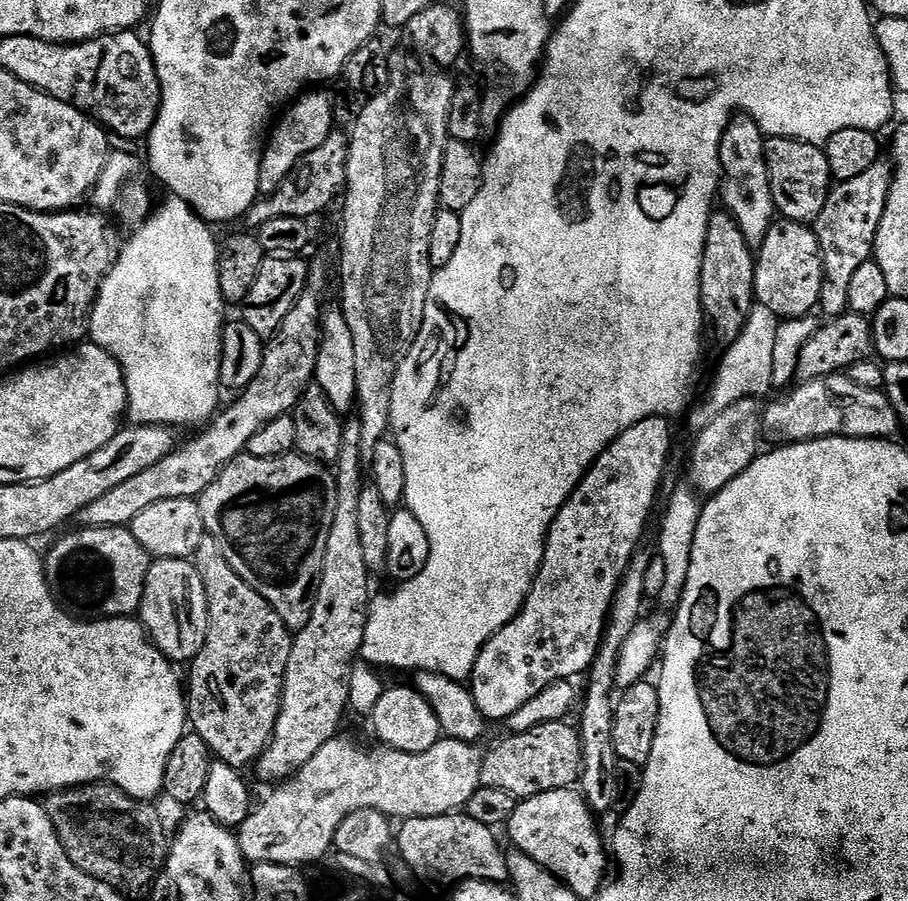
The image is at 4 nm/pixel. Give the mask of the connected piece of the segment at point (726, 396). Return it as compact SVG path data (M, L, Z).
M761 304L753 305L750 318L742 334L723 353L720 360L720 369L717 370L706 408L710 414L728 409L736 401L763 397L762 394L771 391L772 367L774 355L775 332L778 325L778 317L766 306Z

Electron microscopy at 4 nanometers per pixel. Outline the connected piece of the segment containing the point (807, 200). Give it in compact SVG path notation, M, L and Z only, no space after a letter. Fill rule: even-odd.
M768 136L764 141L764 157L777 213L786 220L815 225L818 214L822 214L822 206L826 206L826 198L834 187L827 151L819 144Z

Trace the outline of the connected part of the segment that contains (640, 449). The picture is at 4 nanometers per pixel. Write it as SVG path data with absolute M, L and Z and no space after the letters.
M653 418L643 420L637 424L629 424L628 428L624 432L621 432L620 437L613 440L612 445L605 448L604 453L592 463L592 467L589 468L588 473L580 479L579 486L575 488L571 496L567 497L564 504L560 506L560 510L556 513L554 522L548 531L548 541L544 543L542 566L538 570L536 581L526 598L526 602L522 606L522 610L506 626L502 626L502 630L498 630L498 634L491 636L486 642L484 649L478 654L478 658L472 667L470 691L474 702L478 706L478 710L484 715L485 720L489 722L495 722L495 720L507 722L514 713L522 710L522 706L526 706L526 702L530 702L530 698L542 694L542 690L546 690L552 684L557 684L560 680L572 680L580 675L580 677L583 677L591 669L600 649L600 643L604 641L604 626L608 622L608 612L611 611L612 603L616 597L616 587L626 574L633 554L641 547L640 539L644 536L644 527L647 526L648 519L652 516L652 507L656 504L656 495L662 492L664 474L670 468L668 455L672 452L672 428L668 424L671 423L664 418Z

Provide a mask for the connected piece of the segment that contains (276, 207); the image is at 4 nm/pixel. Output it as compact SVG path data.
M333 130L315 150L310 150L306 159L300 161L291 179L282 182L278 190L267 193L263 198L257 199L246 215L247 227L258 230L270 218L302 218L311 221L312 216L324 212L332 203L337 203L338 197L346 187L346 166L348 165L348 142L350 136L347 131Z

